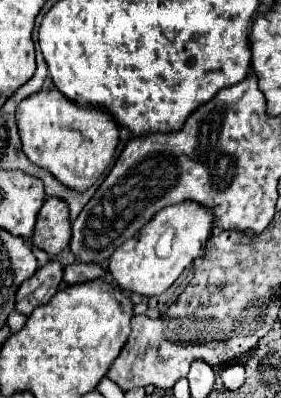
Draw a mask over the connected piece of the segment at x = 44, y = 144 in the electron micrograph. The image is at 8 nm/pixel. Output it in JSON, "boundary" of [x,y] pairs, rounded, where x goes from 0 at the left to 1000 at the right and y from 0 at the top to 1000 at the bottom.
{"boundary":[[[149,229],[85,249],[64,264],[57,299],[93,394],[263,480],[306,480],[349,455],[391,415],[420,364],[420,314],[406,314],[377,284],[249,264],[206,229]]]}

